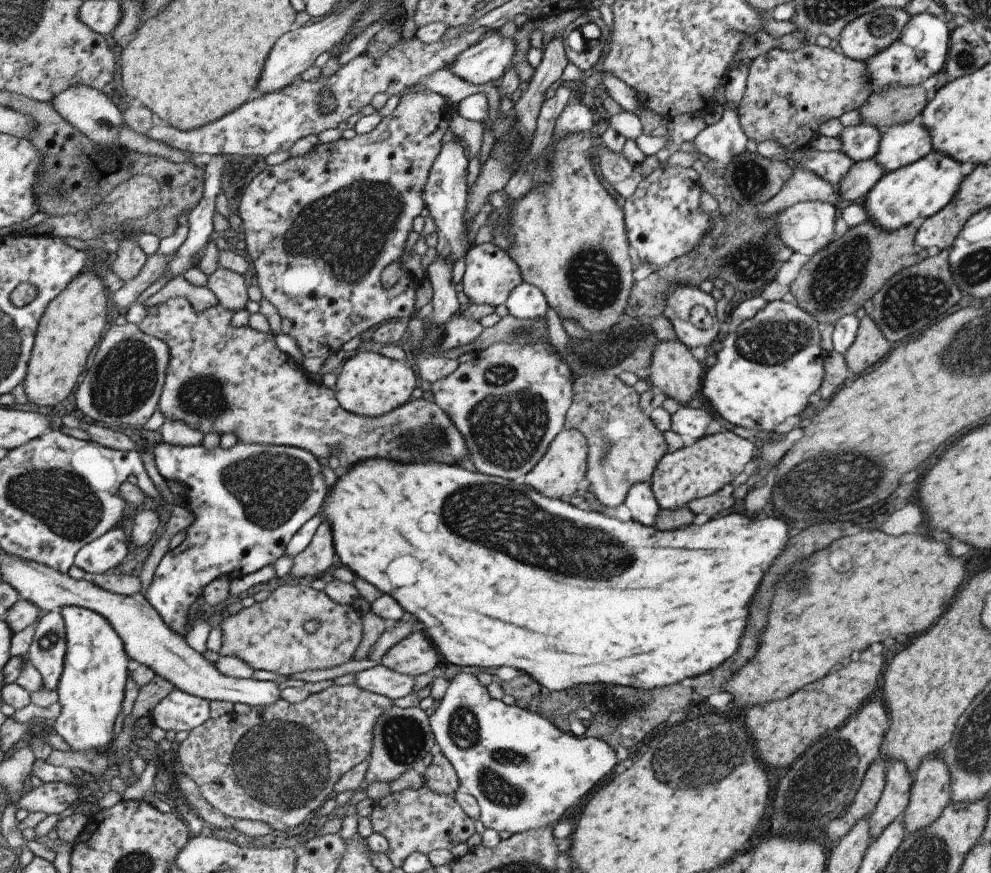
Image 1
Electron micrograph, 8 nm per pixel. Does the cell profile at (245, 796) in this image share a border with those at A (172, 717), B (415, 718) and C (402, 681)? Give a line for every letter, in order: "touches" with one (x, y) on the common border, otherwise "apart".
A: touches (199, 724)
B: touches (373, 729)
C: touches (371, 691)

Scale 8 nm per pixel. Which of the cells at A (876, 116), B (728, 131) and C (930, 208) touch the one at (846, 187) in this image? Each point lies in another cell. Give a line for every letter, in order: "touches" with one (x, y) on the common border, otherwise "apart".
A: apart
B: apart
C: touches (871, 186)

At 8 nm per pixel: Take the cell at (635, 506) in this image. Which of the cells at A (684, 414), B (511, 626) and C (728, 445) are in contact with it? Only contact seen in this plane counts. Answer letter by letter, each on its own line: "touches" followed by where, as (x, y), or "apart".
A: apart
B: touches (640, 523)
C: touches (653, 496)

